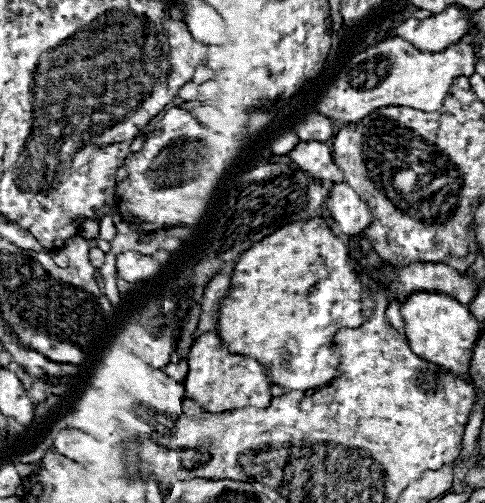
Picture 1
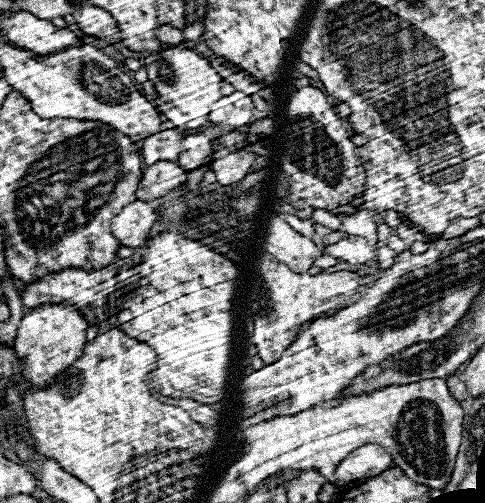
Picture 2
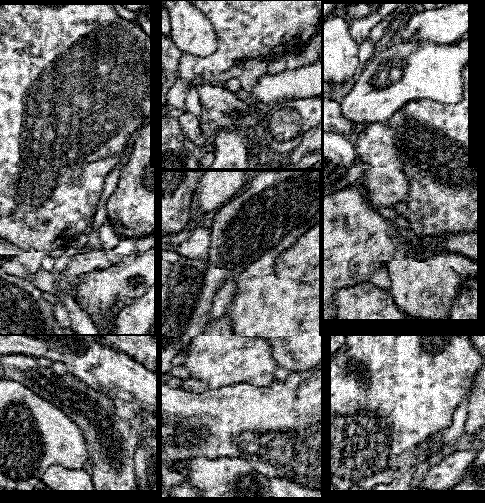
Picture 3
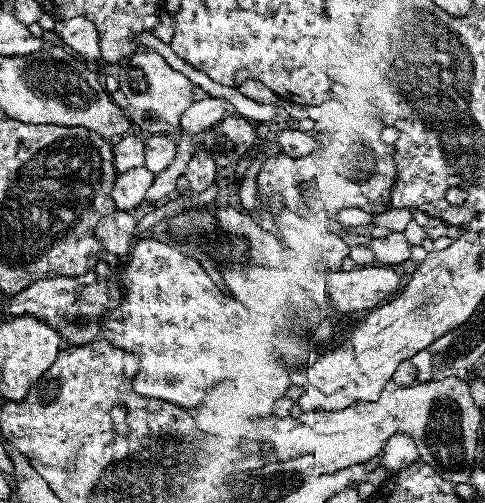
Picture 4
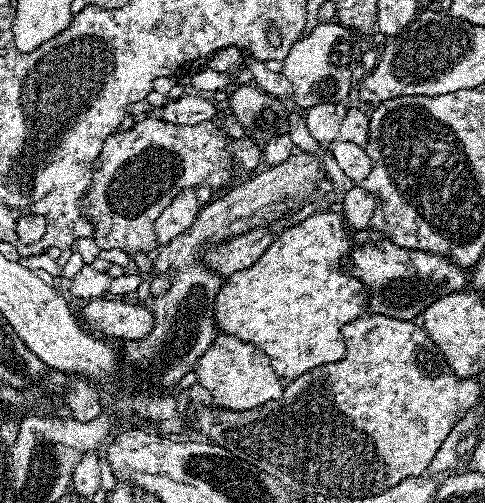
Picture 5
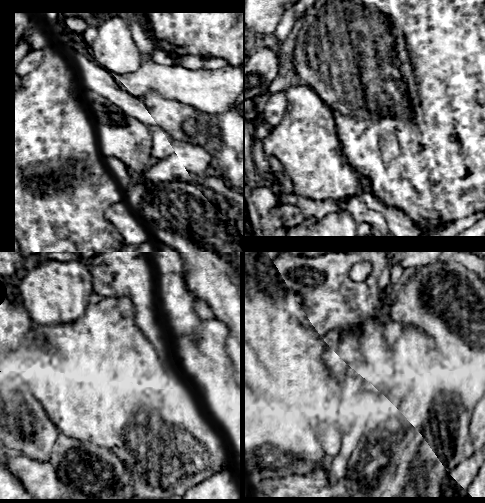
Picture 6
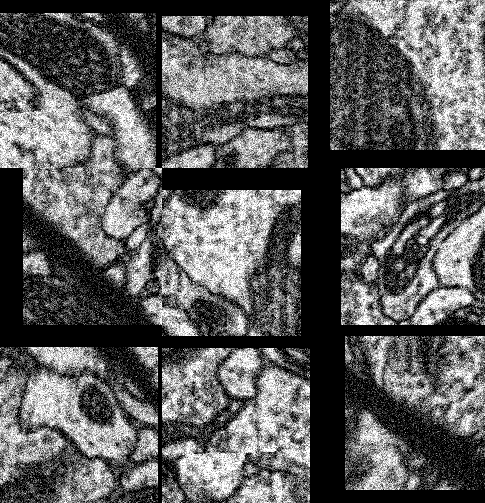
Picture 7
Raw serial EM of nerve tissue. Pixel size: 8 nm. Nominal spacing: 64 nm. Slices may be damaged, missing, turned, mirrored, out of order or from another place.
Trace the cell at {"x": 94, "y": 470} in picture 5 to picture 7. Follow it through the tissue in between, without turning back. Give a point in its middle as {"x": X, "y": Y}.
{"x": 439, "y": 305}

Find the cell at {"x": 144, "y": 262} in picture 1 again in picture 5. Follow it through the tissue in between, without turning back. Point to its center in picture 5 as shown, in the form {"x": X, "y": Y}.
{"x": 89, "y": 283}

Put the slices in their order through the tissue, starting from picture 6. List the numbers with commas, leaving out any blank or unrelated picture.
6, 7, 3, 1, 2, 4, 5

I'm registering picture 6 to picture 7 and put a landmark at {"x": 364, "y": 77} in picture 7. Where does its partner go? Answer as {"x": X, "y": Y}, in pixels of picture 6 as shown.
{"x": 360, "y": 49}

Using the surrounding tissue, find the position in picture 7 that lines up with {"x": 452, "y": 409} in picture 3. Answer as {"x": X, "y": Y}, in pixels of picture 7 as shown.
{"x": 187, "y": 267}

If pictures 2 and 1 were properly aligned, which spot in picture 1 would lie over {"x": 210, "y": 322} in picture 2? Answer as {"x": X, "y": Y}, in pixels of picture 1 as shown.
{"x": 272, "y": 305}

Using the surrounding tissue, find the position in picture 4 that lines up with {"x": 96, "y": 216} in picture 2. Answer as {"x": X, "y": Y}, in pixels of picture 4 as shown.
{"x": 76, "y": 222}

